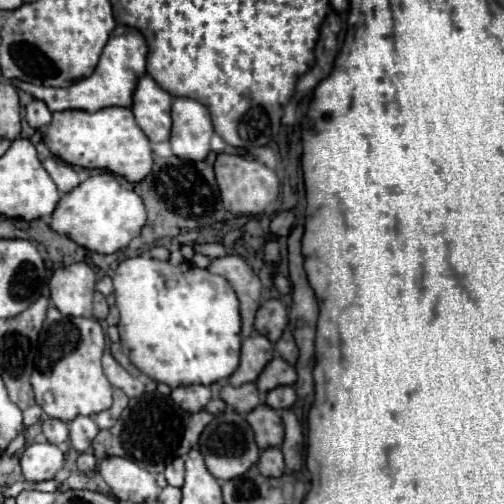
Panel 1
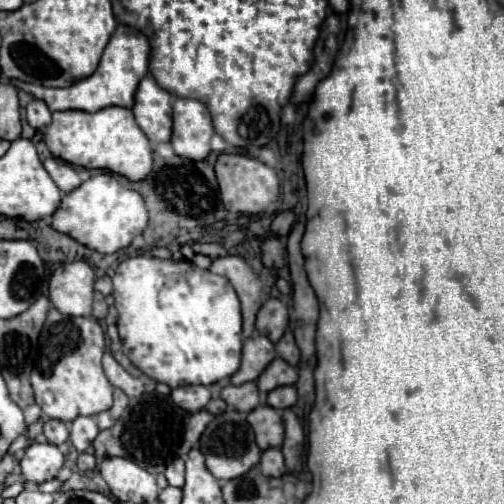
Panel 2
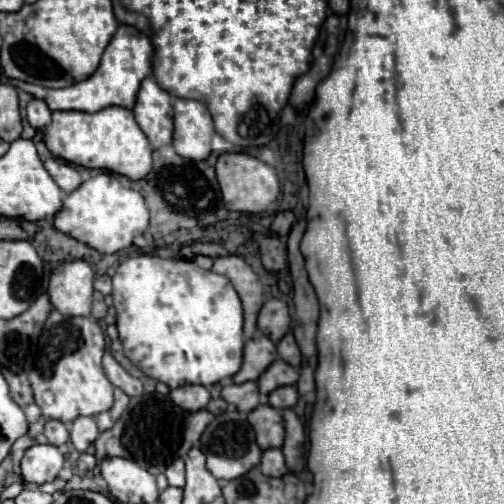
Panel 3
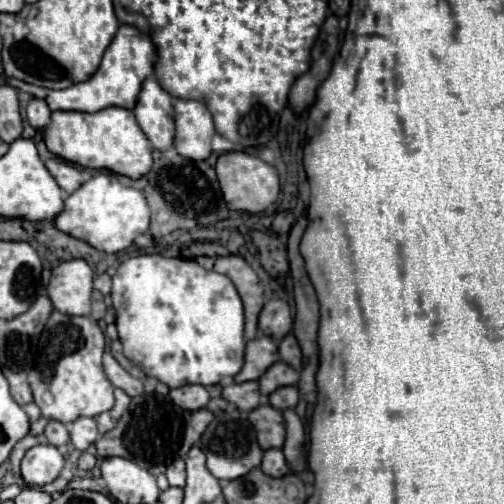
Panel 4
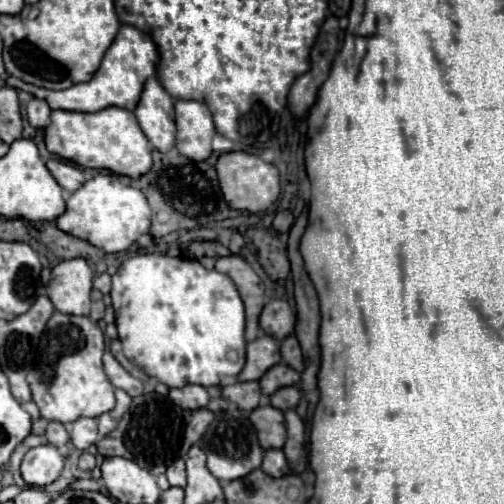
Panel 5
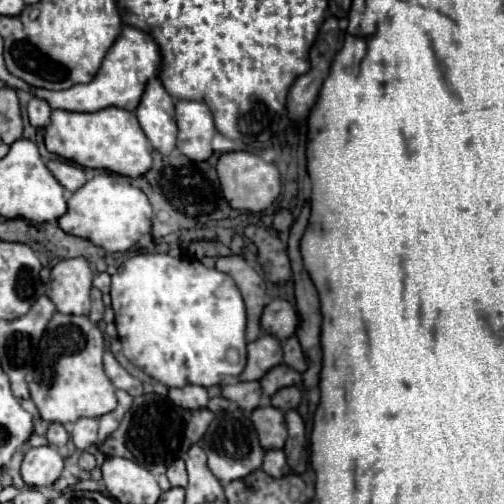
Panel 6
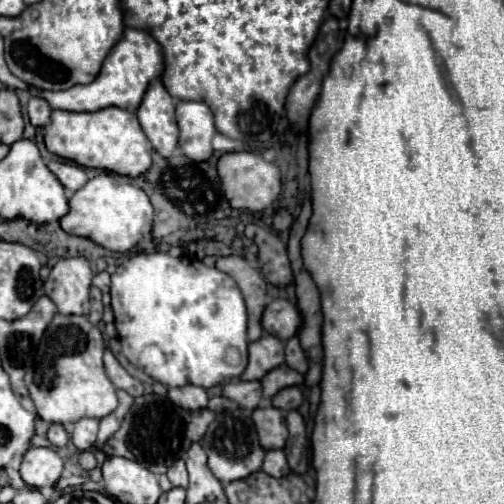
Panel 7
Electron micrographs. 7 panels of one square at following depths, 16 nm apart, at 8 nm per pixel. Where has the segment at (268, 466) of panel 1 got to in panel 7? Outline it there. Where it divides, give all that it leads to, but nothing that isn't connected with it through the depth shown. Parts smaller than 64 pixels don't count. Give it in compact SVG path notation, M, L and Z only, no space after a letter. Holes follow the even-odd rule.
M268 450L262 470L268 472L270 476L276 476L276 478L288 476L290 474L290 466L288 466L284 450Z

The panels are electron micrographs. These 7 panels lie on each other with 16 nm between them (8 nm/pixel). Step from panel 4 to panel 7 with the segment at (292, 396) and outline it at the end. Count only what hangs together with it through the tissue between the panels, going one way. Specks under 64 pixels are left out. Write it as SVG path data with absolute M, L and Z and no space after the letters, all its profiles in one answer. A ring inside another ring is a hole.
M292 386L292 388L284 388L280 390L274 398L272 398L272 404L284 412L290 412L290 410L296 410L300 404L302 404L304 396L300 392L298 386Z

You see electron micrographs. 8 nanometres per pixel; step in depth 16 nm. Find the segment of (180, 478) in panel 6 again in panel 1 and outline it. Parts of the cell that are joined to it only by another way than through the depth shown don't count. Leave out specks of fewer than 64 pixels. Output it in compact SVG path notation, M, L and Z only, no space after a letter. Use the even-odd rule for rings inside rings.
M176 458L172 464L168 464L164 474L166 474L166 480L170 486L182 488L182 484L184 484L184 460Z

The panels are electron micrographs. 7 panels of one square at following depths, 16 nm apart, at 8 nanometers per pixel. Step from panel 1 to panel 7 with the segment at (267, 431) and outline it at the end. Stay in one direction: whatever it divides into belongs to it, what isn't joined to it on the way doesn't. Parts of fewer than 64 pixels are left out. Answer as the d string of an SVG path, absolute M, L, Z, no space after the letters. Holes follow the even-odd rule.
M274 406L256 408L252 414L252 420L256 424L258 438L260 438L260 444L264 450L284 448L284 444L288 440L288 428L286 428L282 410L278 410Z

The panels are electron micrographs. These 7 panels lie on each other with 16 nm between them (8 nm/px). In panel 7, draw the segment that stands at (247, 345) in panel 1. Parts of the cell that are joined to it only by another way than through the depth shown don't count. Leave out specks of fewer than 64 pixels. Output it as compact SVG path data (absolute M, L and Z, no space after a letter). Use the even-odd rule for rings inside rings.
M262 336L250 344L250 360L242 374L244 380L262 380L270 370L284 364L284 342L276 336Z

